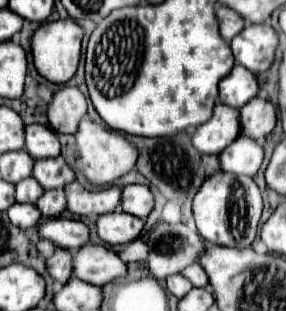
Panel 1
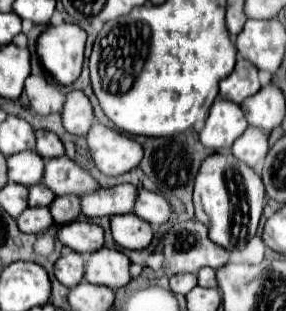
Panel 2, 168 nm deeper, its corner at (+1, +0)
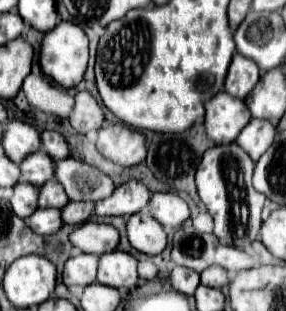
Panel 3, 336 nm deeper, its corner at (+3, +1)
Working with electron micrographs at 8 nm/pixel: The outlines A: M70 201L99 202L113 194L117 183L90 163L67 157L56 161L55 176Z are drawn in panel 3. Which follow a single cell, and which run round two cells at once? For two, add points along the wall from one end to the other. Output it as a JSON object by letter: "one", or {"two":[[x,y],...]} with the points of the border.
{"A":"one"}

